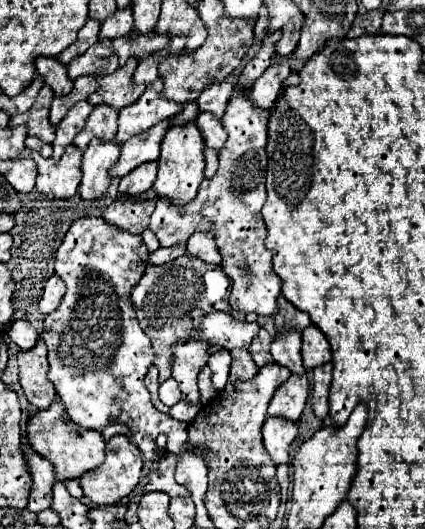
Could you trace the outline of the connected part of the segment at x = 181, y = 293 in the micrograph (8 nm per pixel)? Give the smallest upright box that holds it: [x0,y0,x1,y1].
[132,255,232,381]

